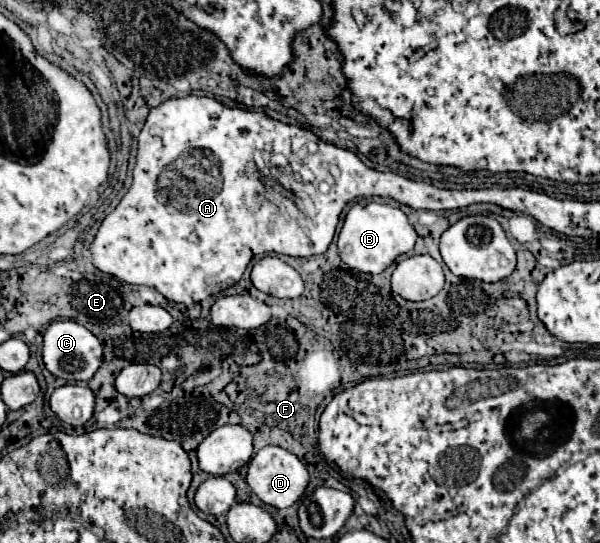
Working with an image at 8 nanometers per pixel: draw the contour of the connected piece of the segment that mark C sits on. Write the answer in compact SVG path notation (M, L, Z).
M54 321L44 333L44 365L46 369L66 381L88 381L104 361L104 347L94 333L76 321Z

